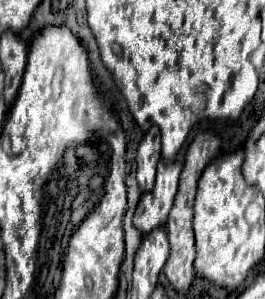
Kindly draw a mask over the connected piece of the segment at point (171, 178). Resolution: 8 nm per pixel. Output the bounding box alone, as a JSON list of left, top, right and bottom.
[133,160,181,234]

